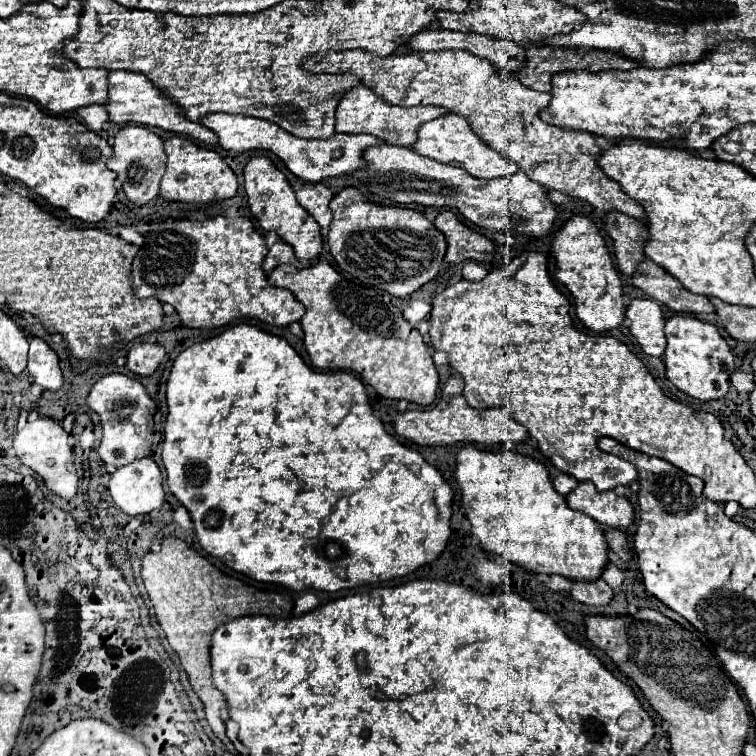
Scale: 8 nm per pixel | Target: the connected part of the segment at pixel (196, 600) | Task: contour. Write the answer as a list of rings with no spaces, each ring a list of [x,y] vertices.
[[[164,538],[160,550],[144,554],[140,564],[142,564],[140,578],[150,596],[158,624],[164,630],[170,646],[178,654],[184,670],[188,672],[188,680],[192,684],[192,690],[198,694],[198,698],[204,704],[206,720],[212,732],[216,734],[216,738],[220,738],[226,744],[230,752],[234,752],[234,746],[224,730],[224,720],[220,716],[226,702],[210,680],[212,670],[208,660],[208,644],[212,628],[216,628],[216,624],[222,624],[224,620],[232,620],[236,616],[246,616],[246,614],[288,618],[294,606],[292,596],[284,590],[262,590],[242,580],[226,576],[222,570],[212,566],[202,554],[198,554],[178,538]]]

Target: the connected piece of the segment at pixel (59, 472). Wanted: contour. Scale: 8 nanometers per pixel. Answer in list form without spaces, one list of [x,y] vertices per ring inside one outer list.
[[[52,418],[30,420],[26,428],[16,432],[14,450],[20,462],[32,468],[38,476],[42,476],[42,480],[54,494],[66,500],[74,498],[74,494],[78,492],[78,474],[76,474],[74,458],[72,458],[72,446],[68,442],[68,432],[64,432],[64,428],[56,420]]]

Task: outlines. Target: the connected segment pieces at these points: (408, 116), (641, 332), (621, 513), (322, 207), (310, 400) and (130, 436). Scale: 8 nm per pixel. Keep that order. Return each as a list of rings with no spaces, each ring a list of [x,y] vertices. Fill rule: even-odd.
[[[358,84],[356,88],[350,88],[346,96],[340,100],[338,110],[336,110],[336,132],[346,132],[346,134],[372,134],[388,144],[396,146],[412,146],[418,138],[418,128],[424,122],[430,122],[438,116],[448,114],[450,110],[440,108],[440,106],[392,106],[386,100],[382,100],[372,88]]]
[[[636,298],[626,310],[626,324],[630,334],[638,340],[642,350],[650,356],[662,356],[666,350],[664,314],[656,300]]]
[[[578,482],[566,496],[566,502],[572,510],[588,514],[602,526],[628,528],[634,520],[634,508],[624,496],[618,496],[612,490],[598,492],[592,482]]]
[[[304,184],[298,192],[296,192],[298,202],[314,216],[314,220],[322,226],[328,228],[330,220],[332,220],[332,212],[328,208],[330,200],[332,200],[332,192],[324,186],[324,184]]]
[[[252,324],[230,326],[222,334],[192,344],[184,352],[180,352],[166,382],[168,416],[164,422],[162,462],[166,466],[166,482],[172,494],[190,512],[200,546],[208,554],[220,558],[232,570],[244,572],[258,582],[272,582],[292,590],[314,588],[326,592],[400,578],[408,572],[414,572],[418,566],[424,566],[438,558],[450,538],[452,490],[444,482],[442,474],[434,466],[430,466],[416,450],[390,436],[382,420],[372,413],[368,403],[362,401],[369,401],[369,398],[358,376],[344,370],[312,370],[284,338],[268,334]]]
[[[126,374],[102,376],[92,386],[86,404],[92,412],[100,416],[102,440],[98,446],[98,454],[108,466],[118,468],[118,464],[128,464],[138,458],[154,454],[158,442],[162,440],[162,430],[160,430],[162,414],[158,412],[154,400],[146,394],[146,388],[138,380]]]

